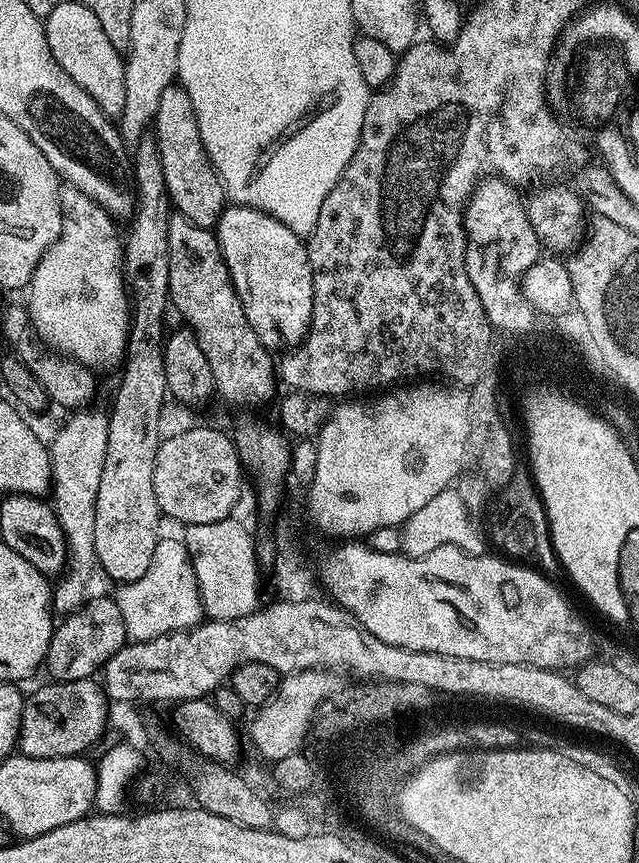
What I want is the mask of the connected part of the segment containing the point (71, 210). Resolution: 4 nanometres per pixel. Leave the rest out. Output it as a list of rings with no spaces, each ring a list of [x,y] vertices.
[[[61,183],[60,205],[64,215],[60,237],[44,251],[26,292],[26,307],[33,329],[49,349],[82,364],[101,364],[104,368],[111,364],[119,365],[126,356],[128,331],[132,328],[132,301],[124,272],[122,242],[118,236],[116,238],[113,217],[105,208],[98,206],[90,194],[82,194],[82,190],[73,184]]]

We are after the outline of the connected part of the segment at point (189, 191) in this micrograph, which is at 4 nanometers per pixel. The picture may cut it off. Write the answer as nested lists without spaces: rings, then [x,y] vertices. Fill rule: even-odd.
[[[173,82],[166,86],[166,90],[162,90],[162,98],[158,98],[154,135],[158,154],[162,158],[162,178],[166,178],[171,207],[198,226],[215,229],[226,207],[224,183],[220,181],[220,176],[202,146],[202,134],[198,130],[194,102],[190,102],[190,94],[186,94],[186,90],[179,83]]]

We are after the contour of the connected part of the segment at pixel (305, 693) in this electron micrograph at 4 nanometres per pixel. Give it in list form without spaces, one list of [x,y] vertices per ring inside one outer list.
[[[323,671],[294,672],[281,679],[280,687],[266,703],[259,705],[248,724],[248,740],[267,762],[275,762],[301,751],[304,736],[309,735],[313,716],[330,695],[329,677]]]

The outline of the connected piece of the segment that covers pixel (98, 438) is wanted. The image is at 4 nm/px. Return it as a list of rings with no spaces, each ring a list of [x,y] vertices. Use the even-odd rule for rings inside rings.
[[[76,410],[60,428],[60,433],[50,440],[50,455],[52,457],[52,487],[50,500],[56,510],[56,517],[62,526],[64,541],[68,547],[68,562],[64,566],[62,575],[55,581],[52,588],[52,607],[57,613],[71,614],[81,608],[89,599],[88,583],[92,575],[97,575],[96,551],[94,550],[94,514],[96,513],[96,499],[98,498],[98,482],[102,482],[102,466],[106,462],[106,444],[108,442],[109,413],[88,412]]]

